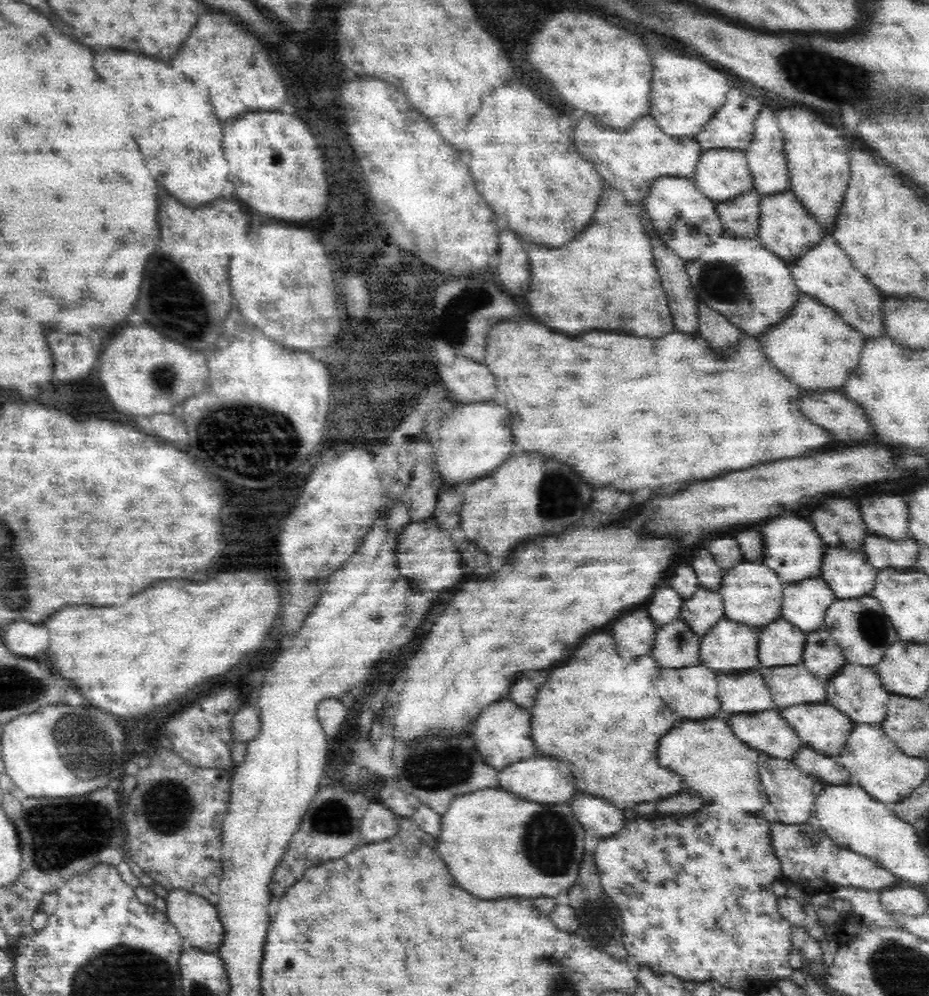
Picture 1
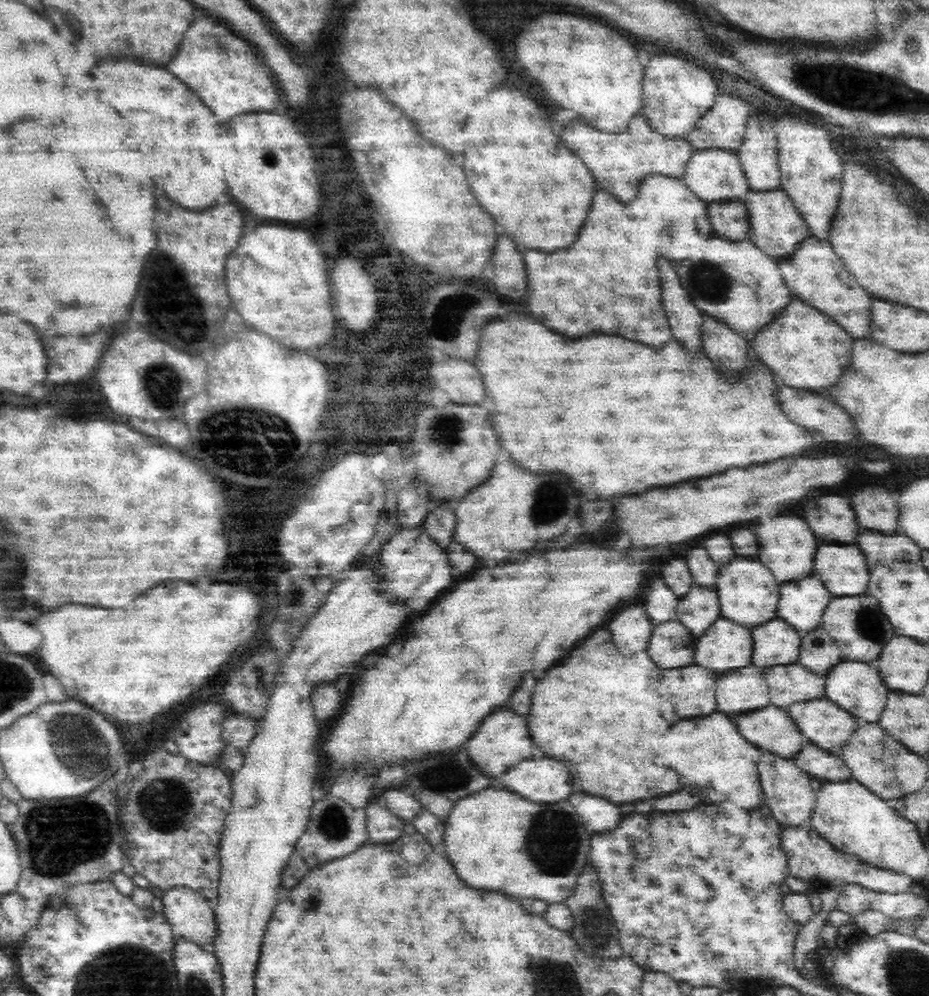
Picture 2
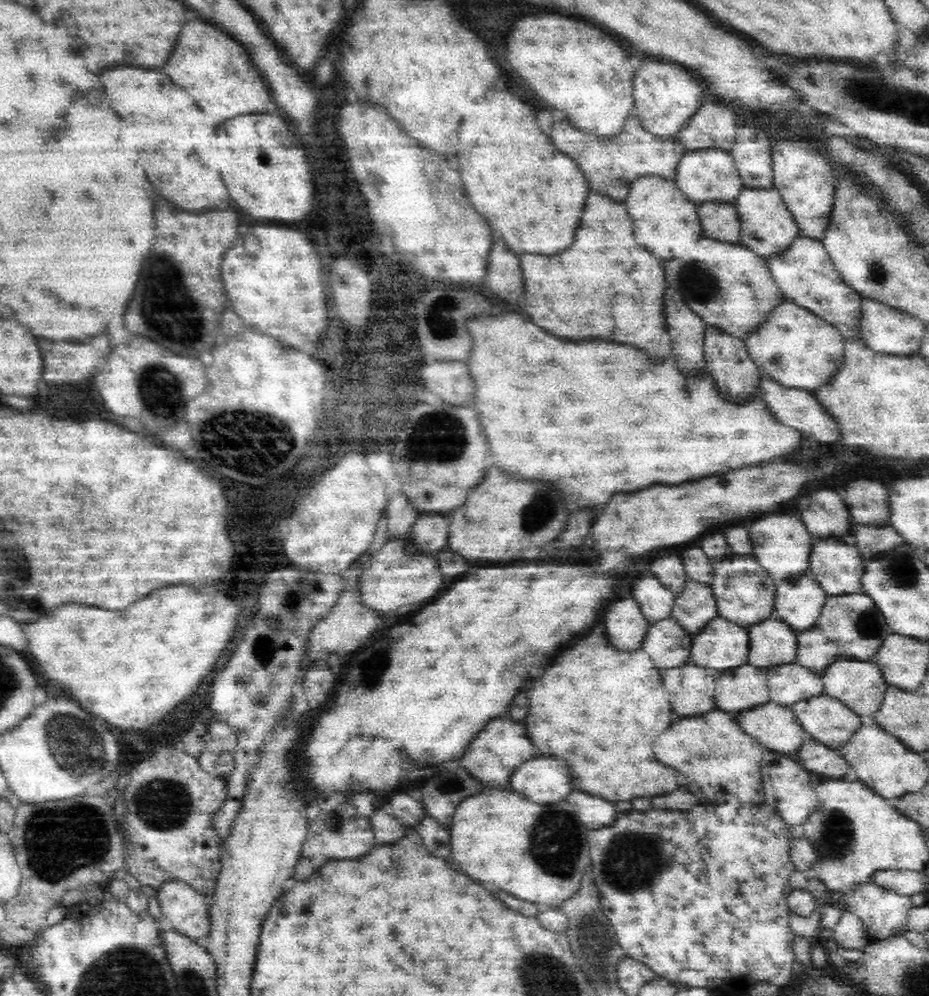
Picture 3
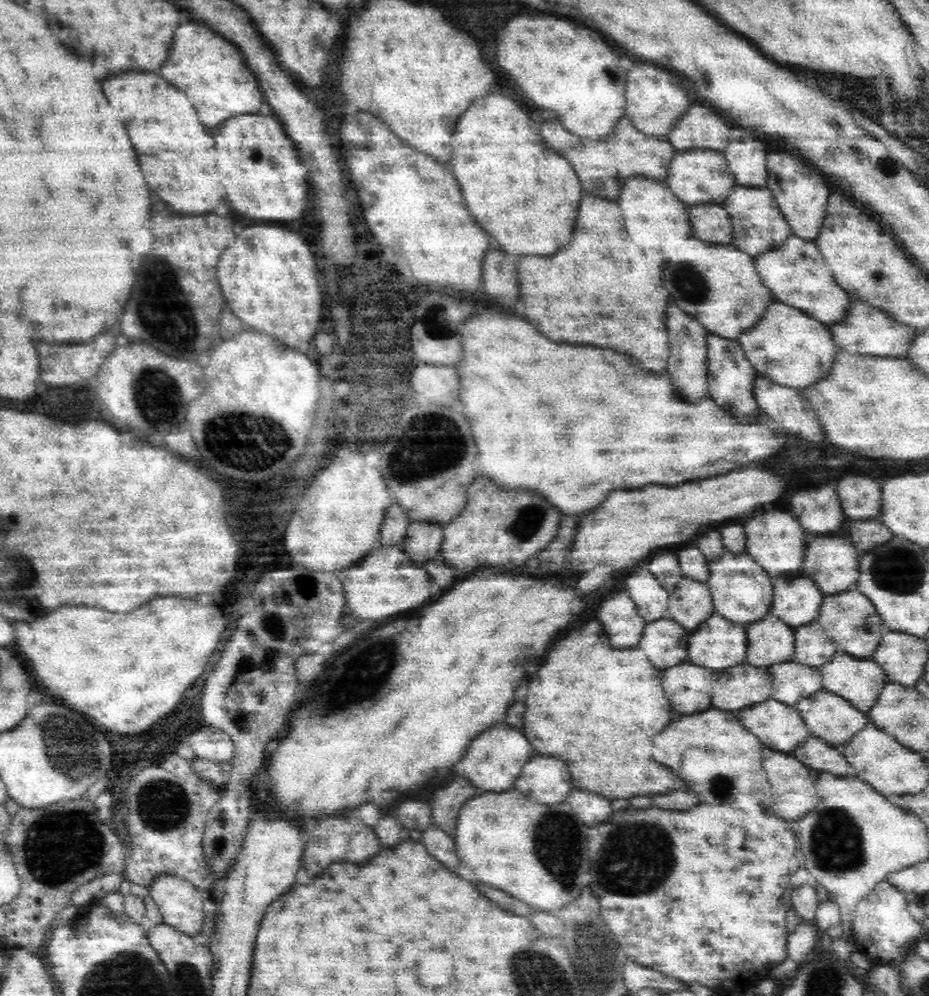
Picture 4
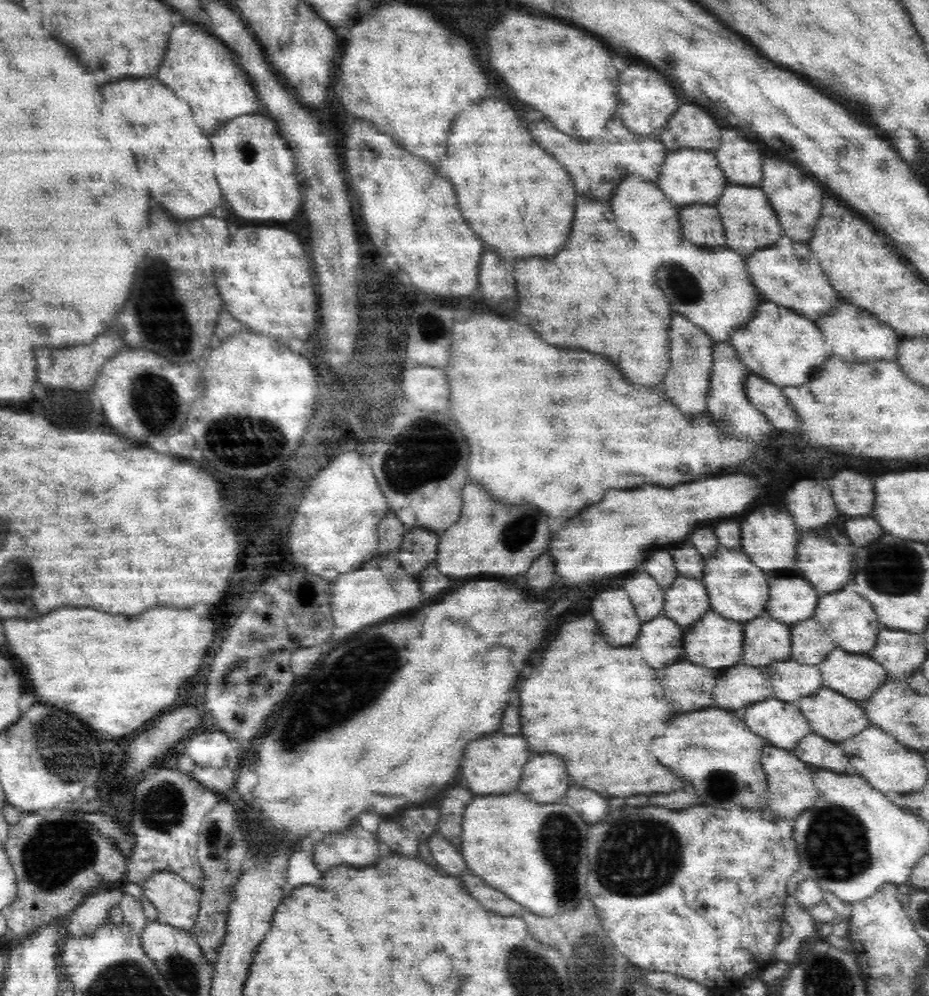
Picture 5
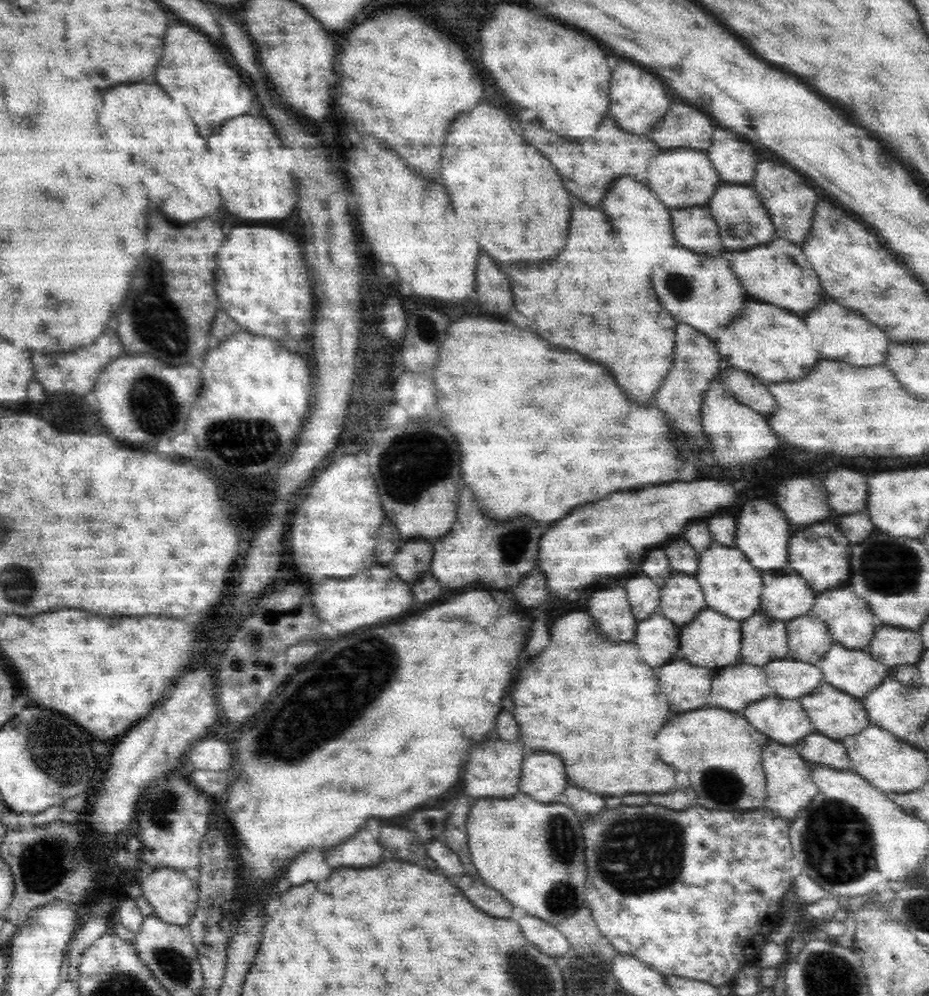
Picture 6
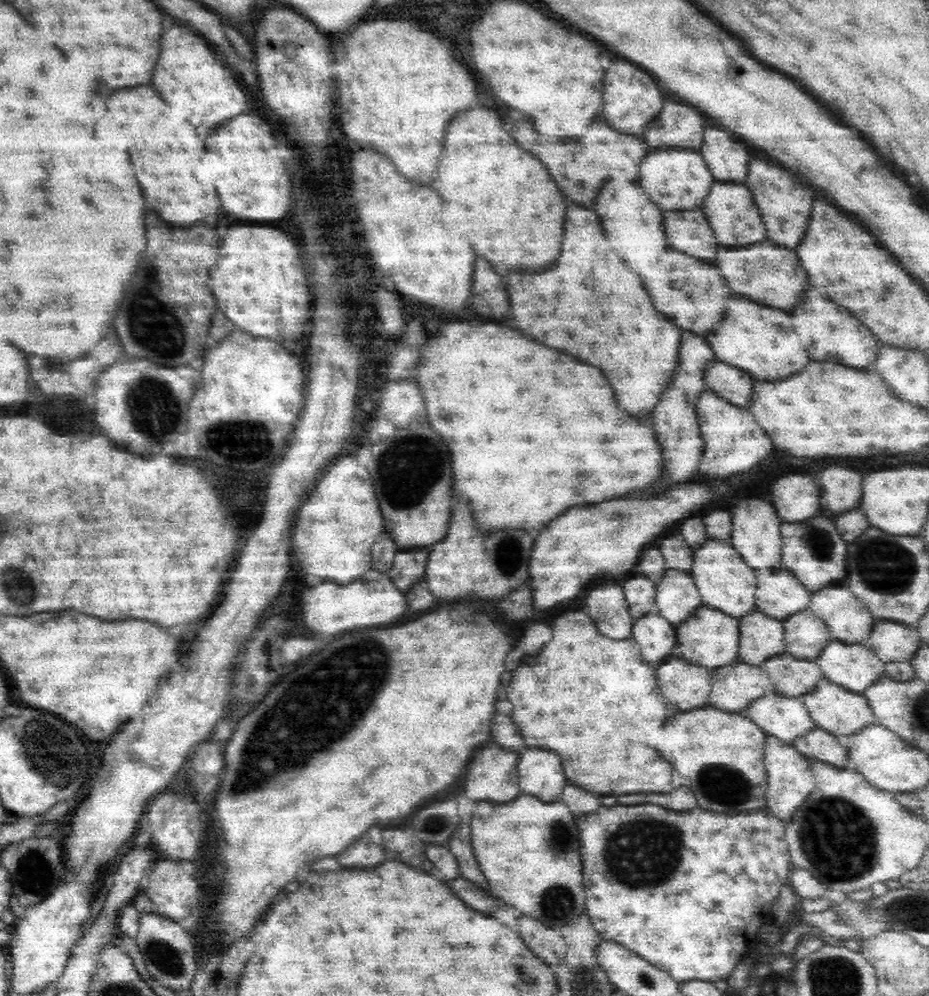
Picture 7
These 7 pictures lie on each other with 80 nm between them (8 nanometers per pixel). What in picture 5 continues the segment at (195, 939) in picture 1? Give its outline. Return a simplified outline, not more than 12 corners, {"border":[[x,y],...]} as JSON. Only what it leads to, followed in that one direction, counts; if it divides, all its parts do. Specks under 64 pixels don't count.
{"border":[[155,873],[142,888],[157,921],[191,935],[202,891],[180,875]]}

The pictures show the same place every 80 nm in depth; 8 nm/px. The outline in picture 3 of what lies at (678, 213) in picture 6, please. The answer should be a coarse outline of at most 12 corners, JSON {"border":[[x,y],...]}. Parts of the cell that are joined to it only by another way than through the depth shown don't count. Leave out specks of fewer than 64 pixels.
{"border":[[737,202],[701,203],[706,236],[741,240]]}

